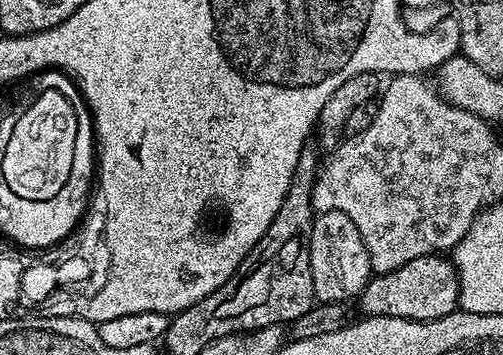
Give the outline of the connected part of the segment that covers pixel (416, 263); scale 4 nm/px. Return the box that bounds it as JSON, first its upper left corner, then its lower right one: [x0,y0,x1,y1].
[358,254,460,322]

